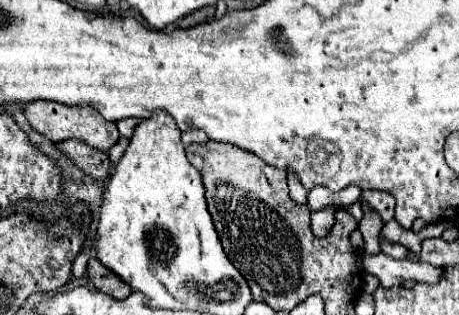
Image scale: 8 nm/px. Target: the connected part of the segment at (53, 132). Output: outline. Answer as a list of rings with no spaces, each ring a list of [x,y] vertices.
[[[32,101],[26,105],[26,117],[38,133],[42,133],[44,137],[48,137],[54,143],[62,143],[66,139],[80,139],[98,151],[108,151],[112,145],[116,145],[116,141],[120,137],[116,123],[106,121],[92,107],[62,105],[62,103],[54,103],[54,101]]]

